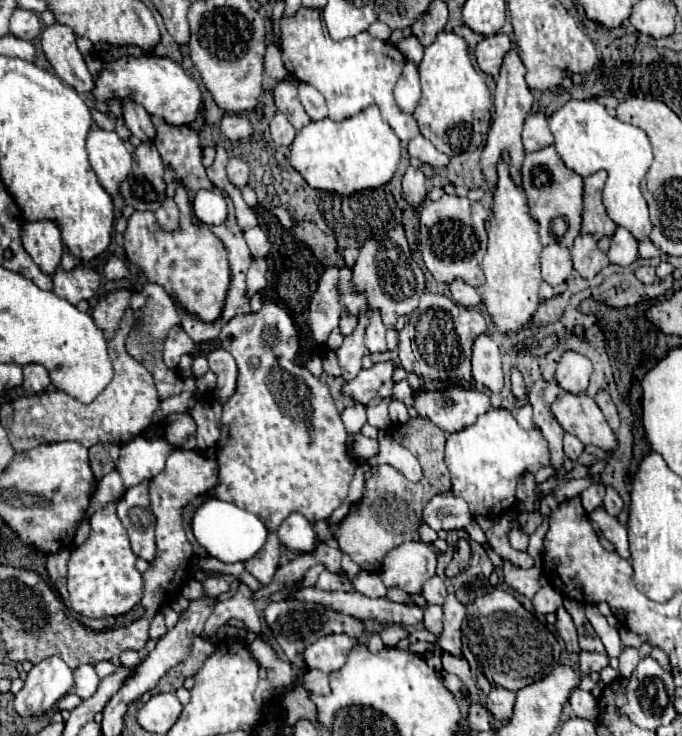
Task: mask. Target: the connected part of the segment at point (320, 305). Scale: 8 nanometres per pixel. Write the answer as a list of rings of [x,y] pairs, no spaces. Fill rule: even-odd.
[[[326,268],[326,272],[322,274],[318,282],[316,292],[310,298],[308,326],[310,326],[314,342],[318,344],[326,344],[328,334],[334,328],[338,328],[340,304],[338,304],[336,280],[338,280],[338,268]]]

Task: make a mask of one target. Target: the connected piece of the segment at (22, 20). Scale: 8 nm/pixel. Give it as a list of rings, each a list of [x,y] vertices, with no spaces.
[[[16,8],[10,18],[10,34],[22,40],[34,40],[40,34],[40,18],[32,10]]]

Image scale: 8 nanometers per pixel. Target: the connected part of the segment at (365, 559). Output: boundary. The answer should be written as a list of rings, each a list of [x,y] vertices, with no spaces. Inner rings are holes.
[[[410,418],[406,424],[400,424],[398,430],[394,430],[394,436],[398,442],[402,442],[404,448],[408,448],[418,460],[424,470],[424,478],[418,484],[412,484],[404,478],[402,472],[398,472],[390,464],[380,464],[368,470],[372,476],[366,484],[366,490],[362,498],[358,500],[358,506],[354,506],[344,520],[336,528],[336,542],[344,554],[348,554],[362,570],[368,572],[380,572],[384,556],[400,546],[406,540],[418,540],[418,526],[422,524],[422,510],[424,506],[442,492],[450,490],[450,472],[444,464],[444,432],[434,426],[430,420]]]

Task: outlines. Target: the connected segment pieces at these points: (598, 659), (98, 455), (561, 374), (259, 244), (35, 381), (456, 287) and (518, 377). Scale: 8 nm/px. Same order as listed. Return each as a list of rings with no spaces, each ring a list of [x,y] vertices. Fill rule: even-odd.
[[[580,652],[580,670],[584,674],[588,672],[600,672],[608,666],[608,656],[598,652]]]
[[[100,442],[96,446],[90,448],[90,466],[94,470],[96,480],[100,480],[108,470],[112,470],[118,462],[120,456],[120,448],[116,444],[108,444],[108,442]]]
[[[566,350],[556,368],[556,380],[560,388],[572,394],[580,394],[588,388],[588,378],[592,374],[592,362],[580,352]]]
[[[258,226],[244,230],[244,240],[246,240],[250,252],[252,252],[256,258],[258,258],[258,256],[266,256],[268,250],[270,250],[268,236],[266,236],[266,232],[262,232]]]
[[[28,364],[24,366],[24,388],[26,392],[30,394],[38,394],[38,392],[44,392],[46,388],[50,388],[52,380],[50,380],[50,372],[40,366],[40,364]]]
[[[454,280],[450,284],[450,294],[452,294],[452,300],[460,306],[478,306],[480,304],[480,294],[476,288],[464,284],[462,280]]]
[[[512,368],[512,376],[510,376],[510,390],[512,394],[518,398],[518,400],[524,400],[528,390],[526,390],[526,382],[524,382],[524,376],[520,374],[518,368]]]

